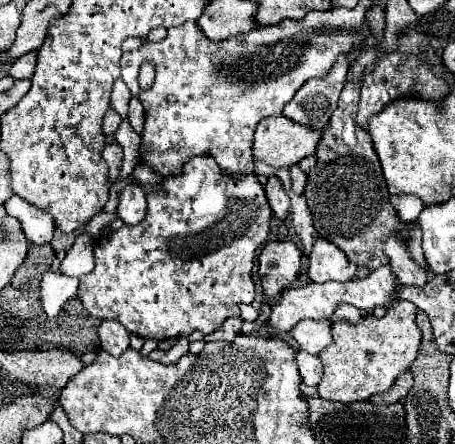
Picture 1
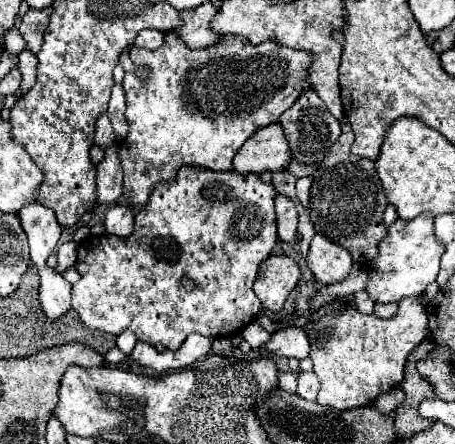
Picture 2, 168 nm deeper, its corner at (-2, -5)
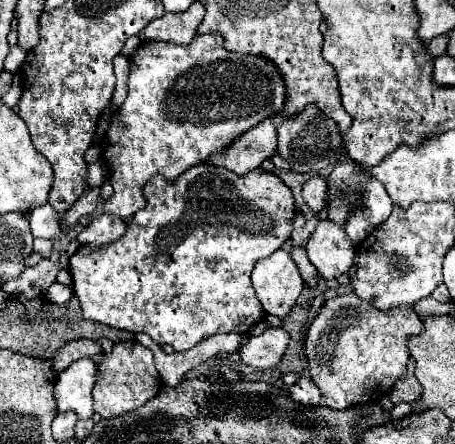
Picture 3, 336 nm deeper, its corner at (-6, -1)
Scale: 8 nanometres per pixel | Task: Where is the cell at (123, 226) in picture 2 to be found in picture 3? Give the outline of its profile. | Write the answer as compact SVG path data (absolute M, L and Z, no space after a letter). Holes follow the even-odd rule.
M101 214L89 222L89 226L77 236L77 240L79 244L107 246L115 242L119 236L123 236L125 228L125 222L119 222L119 218L107 218L107 214Z

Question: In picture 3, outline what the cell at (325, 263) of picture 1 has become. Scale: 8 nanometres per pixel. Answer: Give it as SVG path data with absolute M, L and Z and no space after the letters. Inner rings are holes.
M319 220L317 230L307 242L307 256L325 280L339 278L353 266L355 244L349 242L343 226L331 220Z

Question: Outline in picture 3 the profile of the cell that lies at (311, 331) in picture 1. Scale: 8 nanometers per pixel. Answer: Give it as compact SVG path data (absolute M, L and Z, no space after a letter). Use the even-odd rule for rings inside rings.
M267 328L259 336L251 336L245 346L241 346L241 362L253 368L271 368L285 354L289 344L289 334L283 328Z

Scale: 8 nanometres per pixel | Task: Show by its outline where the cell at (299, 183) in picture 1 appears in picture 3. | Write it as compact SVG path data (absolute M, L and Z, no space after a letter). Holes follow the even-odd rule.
M321 176L311 178L305 186L303 186L303 198L307 202L307 206L317 214L327 206L327 182Z

